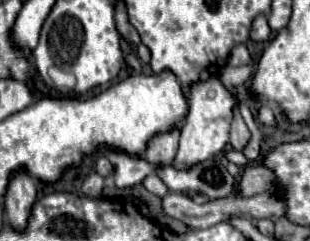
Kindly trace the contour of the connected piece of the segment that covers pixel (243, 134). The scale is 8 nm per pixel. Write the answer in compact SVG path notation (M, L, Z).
M241 115L235 117L231 123L231 145L233 145L233 149L241 151L249 139L251 139L251 133L249 133L247 125L243 123L243 117Z

